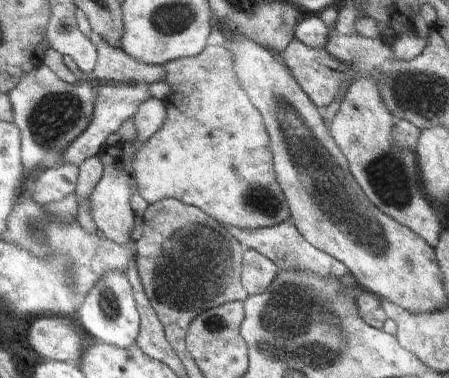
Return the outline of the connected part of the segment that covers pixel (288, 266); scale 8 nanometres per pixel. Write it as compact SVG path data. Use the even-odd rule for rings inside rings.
M285 221L283 223L269 226L266 228L255 228L246 230L235 226L227 227L228 232L245 248L256 251L270 259L282 270L308 270L320 276L333 276L336 278L349 275L350 271L344 263L337 261L334 257L327 255L324 251L313 247L294 226L293 222Z

